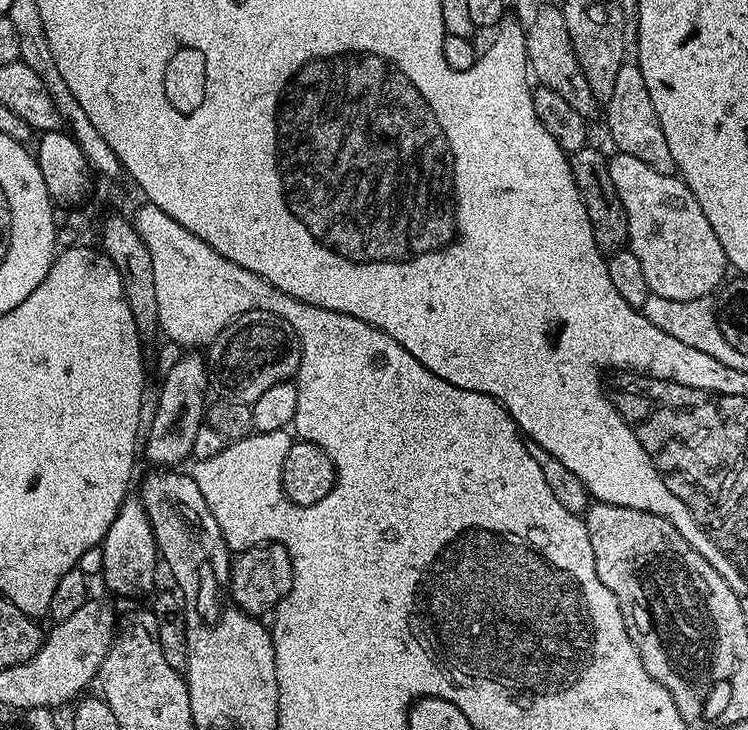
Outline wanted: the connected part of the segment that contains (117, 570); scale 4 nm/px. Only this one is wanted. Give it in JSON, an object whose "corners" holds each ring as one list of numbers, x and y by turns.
{"corners":[[125,502,118,510,118,518,110,522,110,530,106,530,103,545,99,549,104,567,102,573,104,584,110,591,117,592,120,596,140,596,143,592,151,593,157,587,155,584,158,553,154,530,150,526,150,518,144,505,140,502,132,503]]}

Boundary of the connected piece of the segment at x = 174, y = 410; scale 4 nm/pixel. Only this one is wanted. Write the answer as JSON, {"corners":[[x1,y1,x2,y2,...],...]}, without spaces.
{"corners":[[200,354,181,355,179,362,163,373,164,389,156,400,156,413,152,416,152,429,148,432,148,441,143,441,142,452,148,455,152,466,180,466,192,452,196,439,200,436,200,424,206,420,206,399,208,380,206,360]]}

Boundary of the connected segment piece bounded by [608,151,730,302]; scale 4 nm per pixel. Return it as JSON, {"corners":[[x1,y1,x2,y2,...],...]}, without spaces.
{"corners":[[617,151,615,155,608,156,610,182,614,182,618,198,622,198,628,223,627,247,642,265,642,274,646,277,649,293,670,298,674,302,711,297,725,283,724,271,729,271,730,265,722,250,722,242,718,242,710,221,706,219,706,214,702,214,702,206,698,206,698,198,694,198,694,194,685,186,679,175,658,174,658,170,650,170,646,162,634,158,634,154]]}

